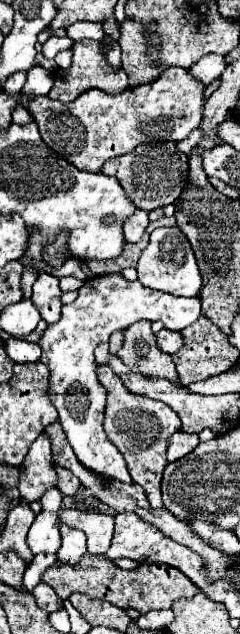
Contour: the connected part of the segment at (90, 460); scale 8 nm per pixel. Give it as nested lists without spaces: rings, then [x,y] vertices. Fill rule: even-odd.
[[[118,273],[102,275],[88,279],[78,291],[78,299],[70,305],[64,305],[62,317],[58,323],[48,325],[46,333],[38,341],[42,347],[40,361],[50,367],[50,401],[58,409],[60,425],[66,433],[68,443],[72,445],[78,461],[92,473],[102,479],[116,479],[122,483],[132,483],[132,477],[126,469],[122,453],[110,443],[102,429],[106,391],[96,379],[96,361],[94,349],[98,343],[108,341],[114,331],[122,331],[128,325],[148,319],[162,321],[170,331],[182,331],[200,317],[200,299],[198,297],[174,297],[162,291],[152,291],[142,287],[140,281],[126,281]]]

